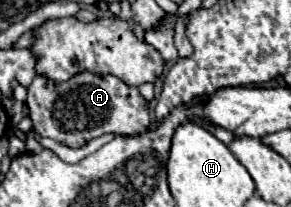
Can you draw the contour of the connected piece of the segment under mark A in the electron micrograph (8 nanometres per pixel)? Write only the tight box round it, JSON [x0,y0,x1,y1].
[26,72,150,148]

